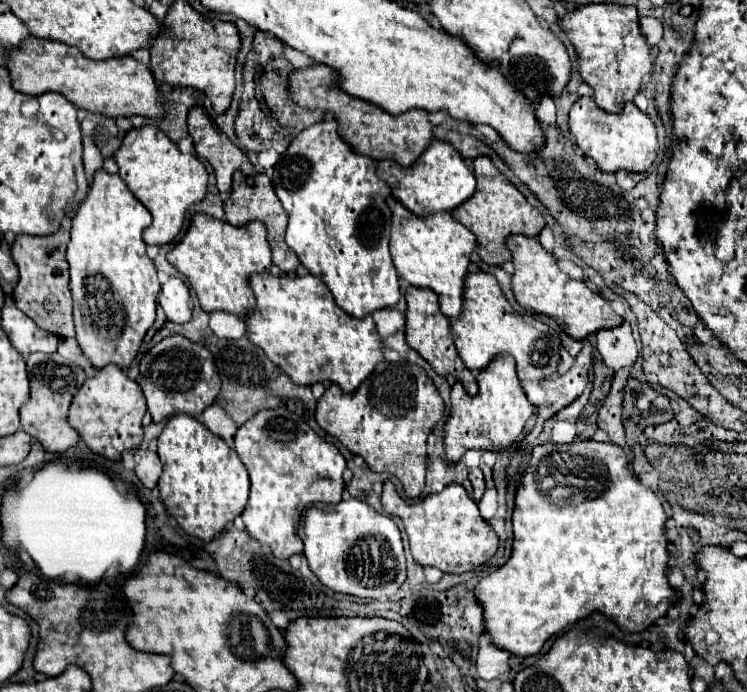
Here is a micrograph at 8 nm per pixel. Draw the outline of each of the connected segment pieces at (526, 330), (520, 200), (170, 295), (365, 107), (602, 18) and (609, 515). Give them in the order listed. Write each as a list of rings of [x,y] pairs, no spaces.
[[[476,272],[466,276],[464,312],[458,320],[452,320],[452,336],[462,362],[472,372],[484,370],[500,354],[510,354],[516,360],[520,382],[542,382],[558,376],[562,348],[558,332],[540,320],[522,318],[516,314],[492,274]]]
[[[478,156],[474,160],[474,176],[478,180],[476,192],[472,198],[468,198],[464,204],[460,204],[452,216],[466,226],[470,232],[478,238],[478,254],[486,264],[502,266],[504,262],[510,262],[510,250],[506,246],[506,238],[512,234],[524,234],[536,238],[540,230],[546,226],[544,216],[528,204],[528,200],[520,194],[520,190],[492,164],[488,156]]]
[[[170,278],[168,282],[162,284],[160,296],[158,296],[160,306],[164,308],[166,316],[170,322],[184,324],[192,318],[192,308],[190,308],[190,290],[180,278]]]
[[[316,64],[294,70],[290,76],[290,92],[292,92],[292,100],[304,108],[310,110],[320,108],[324,112],[332,112],[334,118],[340,122],[338,132],[342,134],[342,138],[358,154],[372,156],[374,160],[388,158],[388,160],[396,160],[402,166],[412,166],[416,158],[420,158],[422,152],[434,140],[434,132],[432,132],[434,124],[428,120],[426,110],[410,110],[406,114],[394,116],[368,100],[354,98],[340,88],[338,72],[332,70],[330,66]]]
[[[588,4],[588,6],[582,6],[576,12],[570,12],[564,18],[560,18],[560,26],[568,34],[570,42],[578,50],[580,74],[582,74],[584,82],[594,88],[594,100],[606,112],[620,112],[626,102],[632,102],[634,96],[638,92],[642,92],[642,88],[644,88],[644,76],[652,76],[654,74],[654,60],[650,58],[652,44],[648,44],[646,36],[640,30],[636,6]]]
[[[582,440],[582,442],[572,442],[572,444],[540,444],[534,446],[532,450],[532,460],[530,466],[518,486],[518,494],[516,494],[516,508],[514,508],[514,516],[512,516],[512,524],[514,524],[514,548],[512,548],[512,556],[510,560],[500,566],[498,570],[494,570],[492,574],[488,574],[486,578],[482,578],[478,582],[478,586],[474,588],[474,594],[478,598],[478,602],[484,608],[484,616],[486,616],[486,632],[492,634],[492,640],[498,648],[504,648],[508,652],[512,652],[514,656],[534,656],[542,650],[542,644],[552,638],[554,634],[566,630],[566,626],[572,626],[576,620],[586,618],[588,614],[592,614],[594,610],[604,612],[608,618],[612,618],[622,630],[626,632],[642,632],[646,630],[650,624],[654,624],[656,620],[666,616],[666,610],[670,606],[674,606],[680,600],[680,590],[672,588],[668,578],[666,578],[666,570],[670,568],[668,560],[670,560],[670,552],[668,552],[668,536],[666,536],[666,510],[664,510],[664,500],[658,492],[654,492],[652,488],[644,486],[632,468],[632,460],[624,454],[624,450],[616,444],[610,442],[594,442],[594,440]]]

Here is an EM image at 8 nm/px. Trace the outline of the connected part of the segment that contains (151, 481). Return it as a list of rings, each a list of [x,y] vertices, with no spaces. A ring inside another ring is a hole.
[[[136,448],[134,460],[136,460],[136,468],[134,468],[136,476],[142,480],[142,484],[146,488],[154,488],[160,478],[160,472],[162,472],[162,464],[160,464],[158,454],[148,448]]]

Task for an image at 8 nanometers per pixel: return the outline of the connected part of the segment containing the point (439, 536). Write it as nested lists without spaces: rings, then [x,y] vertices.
[[[388,480],[384,482],[382,506],[386,514],[398,516],[404,522],[410,552],[420,566],[434,566],[448,574],[464,574],[488,562],[498,550],[500,540],[496,532],[480,516],[476,502],[460,484],[450,484],[438,494],[428,494],[416,502],[406,502]]]

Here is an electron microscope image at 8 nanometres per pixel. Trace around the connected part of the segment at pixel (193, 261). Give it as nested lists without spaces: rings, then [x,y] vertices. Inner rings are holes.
[[[196,214],[188,234],[168,252],[168,262],[174,264],[196,290],[204,312],[224,310],[236,316],[248,316],[256,308],[248,278],[254,272],[268,272],[272,266],[266,228],[262,222],[248,222],[246,226],[232,226],[206,214]]]

